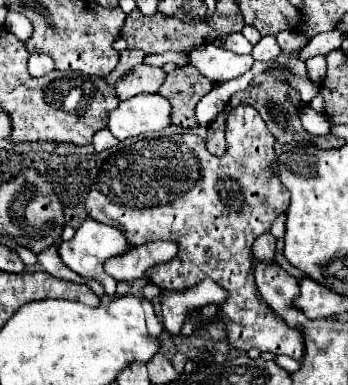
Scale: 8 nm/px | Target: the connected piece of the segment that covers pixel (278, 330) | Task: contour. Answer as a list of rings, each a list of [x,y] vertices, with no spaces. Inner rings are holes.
[[[238,105],[238,107],[234,107],[234,111],[230,111],[228,117],[226,117],[226,145],[228,145],[228,149],[226,149],[226,153],[224,153],[222,157],[212,155],[212,153],[206,149],[204,139],[200,139],[198,135],[190,135],[190,133],[186,133],[186,135],[166,135],[166,137],[154,137],[154,139],[140,139],[140,141],[136,141],[136,143],[124,145],[124,147],[120,147],[116,153],[112,153],[112,155],[104,161],[102,169],[98,171],[98,177],[96,177],[96,181],[94,181],[94,185],[92,185],[90,193],[88,193],[86,211],[88,211],[88,215],[90,215],[92,219],[96,219],[96,221],[102,221],[102,223],[108,223],[108,225],[114,223],[120,231],[124,231],[124,235],[128,237],[128,241],[130,241],[132,245],[142,245],[142,243],[146,243],[146,241],[158,241],[158,239],[176,241],[176,243],[180,245],[178,255],[176,255],[170,263],[166,263],[166,265],[156,265],[156,267],[152,267],[152,269],[146,273],[148,281],[152,281],[152,283],[156,283],[156,285],[160,285],[160,287],[164,287],[164,289],[172,289],[172,291],[188,289],[188,287],[192,287],[192,285],[196,285],[196,283],[200,283],[202,279],[208,279],[208,277],[210,277],[214,283],[222,285],[222,287],[228,291],[228,299],[226,299],[224,305],[220,305],[220,313],[222,313],[220,319],[222,319],[224,325],[226,325],[226,333],[228,333],[230,345],[232,345],[234,349],[238,349],[238,351],[250,351],[252,347],[256,347],[256,349],[260,349],[260,351],[272,351],[272,353],[276,353],[276,355],[288,355],[288,357],[292,357],[292,359],[296,359],[296,361],[302,361],[302,355],[304,355],[304,339],[302,339],[302,333],[300,333],[300,331],[294,331],[292,327],[288,327],[286,321],[280,319],[280,315],[274,315],[274,311],[262,301],[262,297],[260,297],[260,293],[258,293],[258,289],[256,289],[256,283],[254,283],[252,243],[254,243],[254,239],[256,239],[258,235],[270,231],[272,221],[274,221],[280,213],[284,213],[284,211],[288,209],[288,203],[290,203],[290,193],[288,193],[288,189],[278,181],[278,177],[276,177],[276,175],[272,173],[272,169],[270,169],[270,163],[276,159],[276,153],[274,153],[274,137],[270,135],[270,131],[266,129],[262,117],[258,115],[258,111],[256,111],[254,107],[250,107],[250,105]]]

